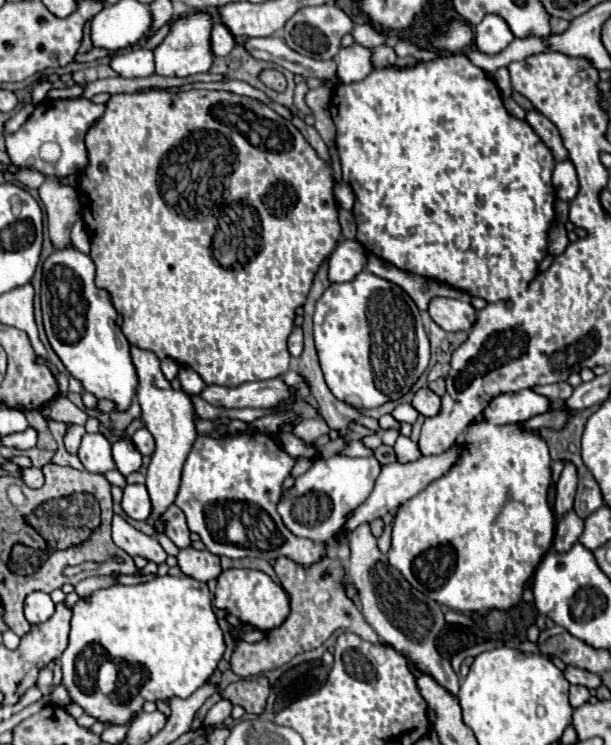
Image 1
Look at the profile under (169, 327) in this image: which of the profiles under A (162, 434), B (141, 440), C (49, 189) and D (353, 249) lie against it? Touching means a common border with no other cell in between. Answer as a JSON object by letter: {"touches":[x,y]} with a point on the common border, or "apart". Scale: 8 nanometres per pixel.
{"A":{"touches":[146,349]},"B":"apart","C":{"touches":[79,202]},"D":{"touches":[334,249]}}

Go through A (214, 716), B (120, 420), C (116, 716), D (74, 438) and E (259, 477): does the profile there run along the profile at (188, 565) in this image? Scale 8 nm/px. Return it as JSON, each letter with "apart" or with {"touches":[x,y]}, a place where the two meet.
{"A":"apart","B":"apart","C":{"touches":[194,578]},"D":"apart","E":{"touches":[212,552]}}

